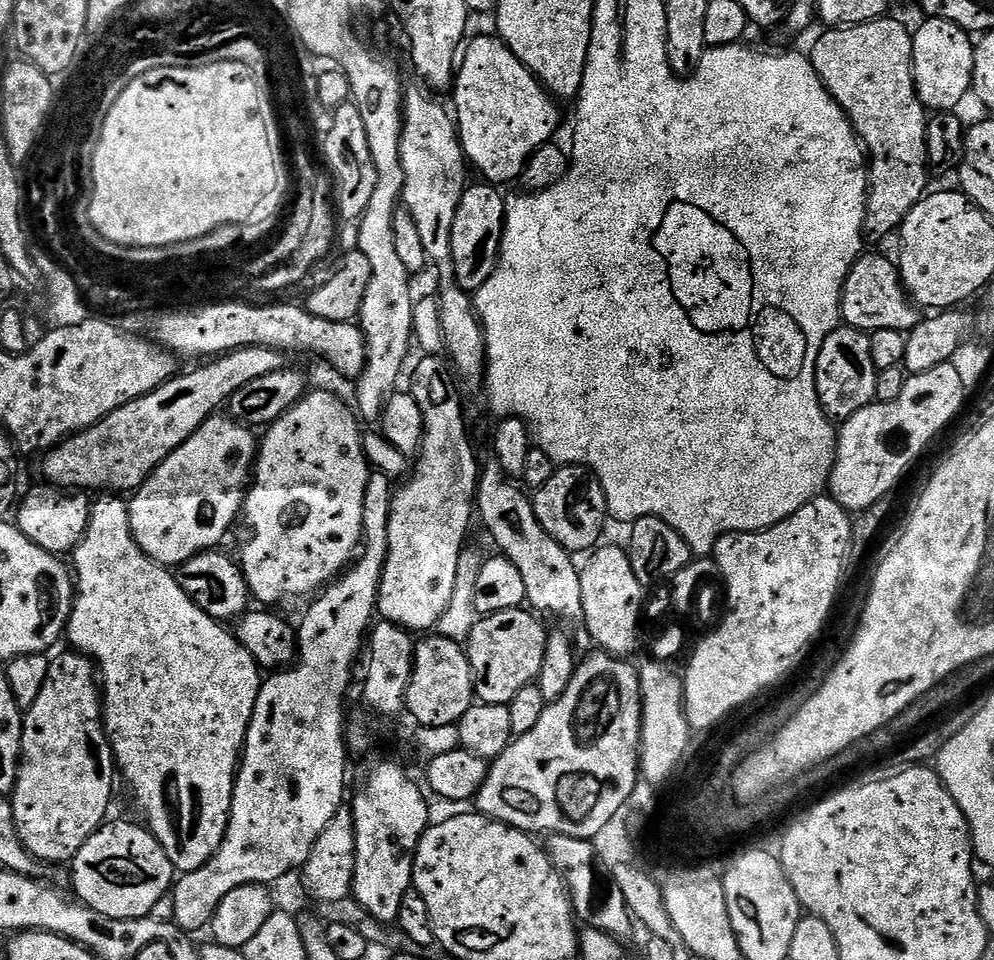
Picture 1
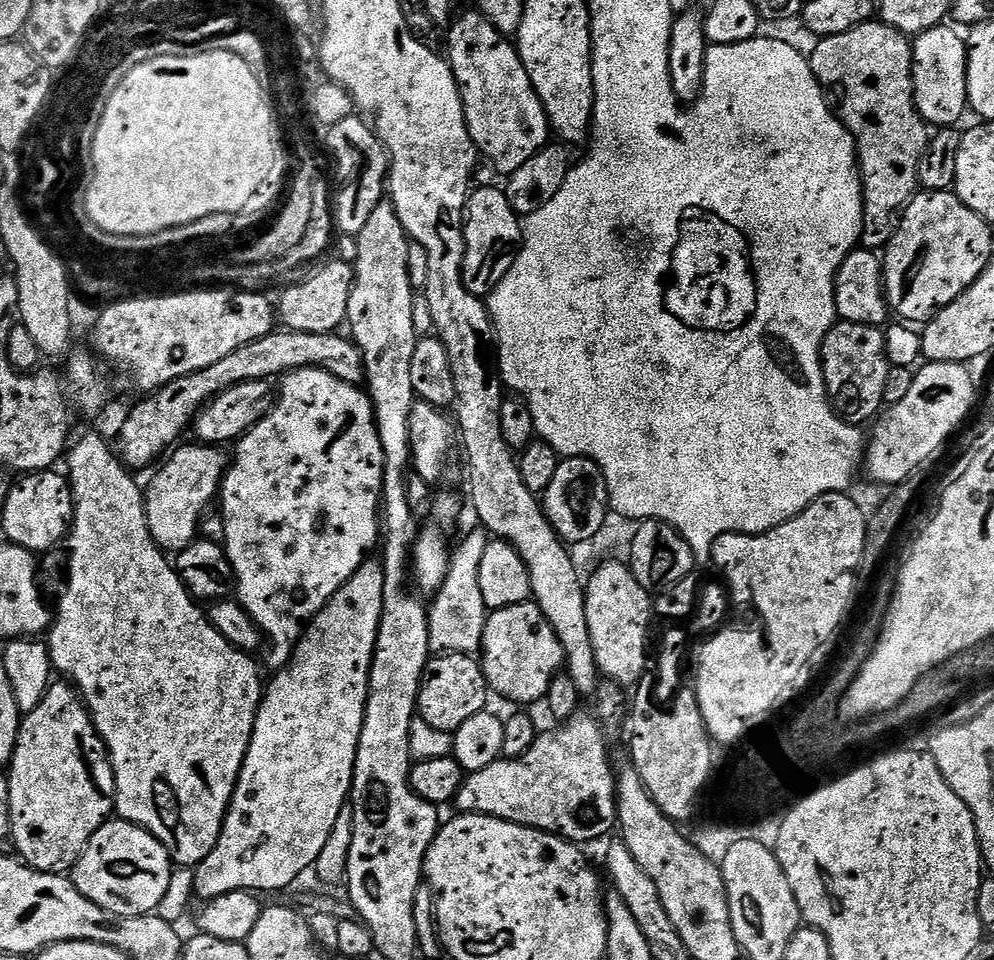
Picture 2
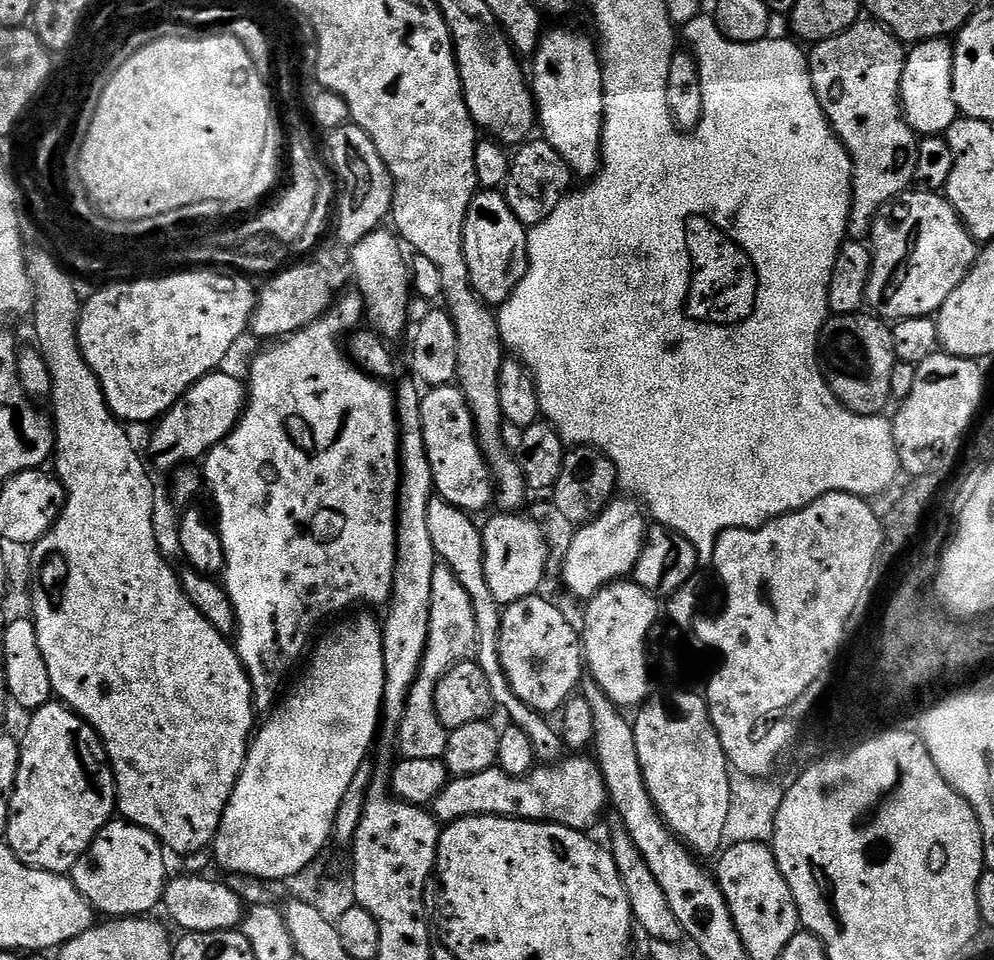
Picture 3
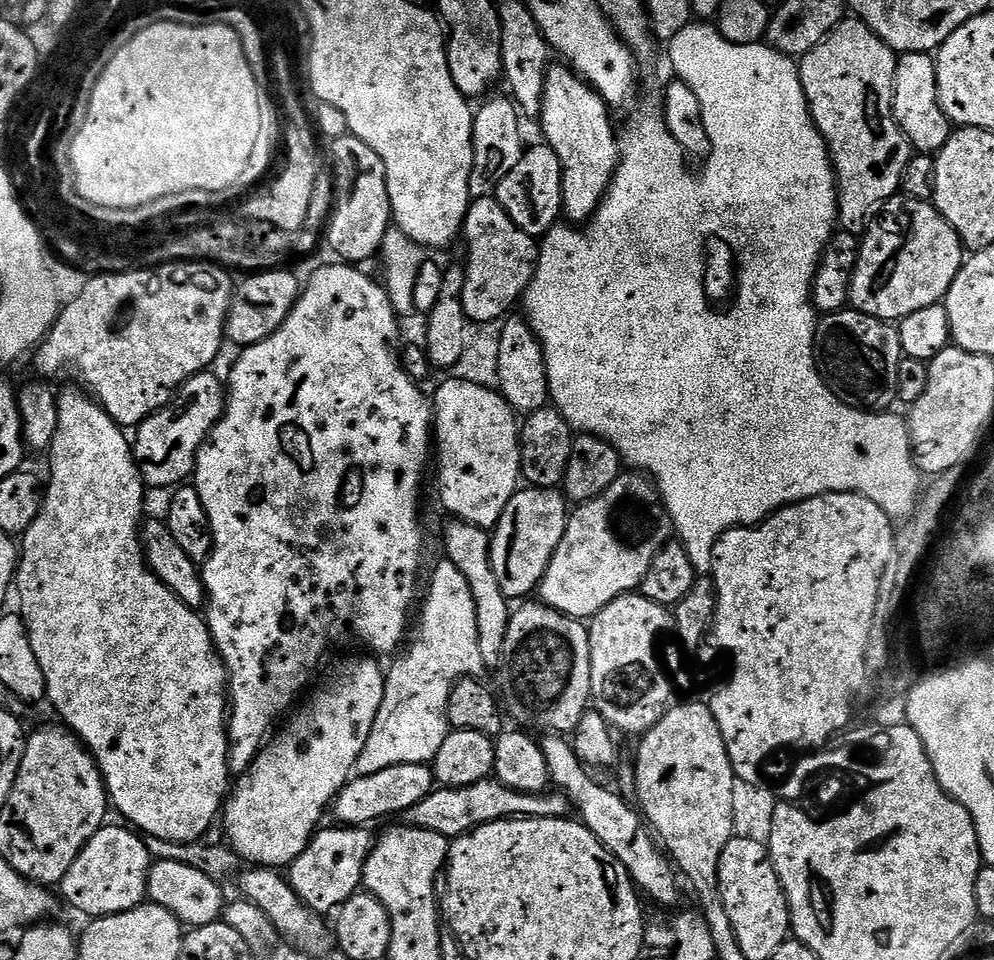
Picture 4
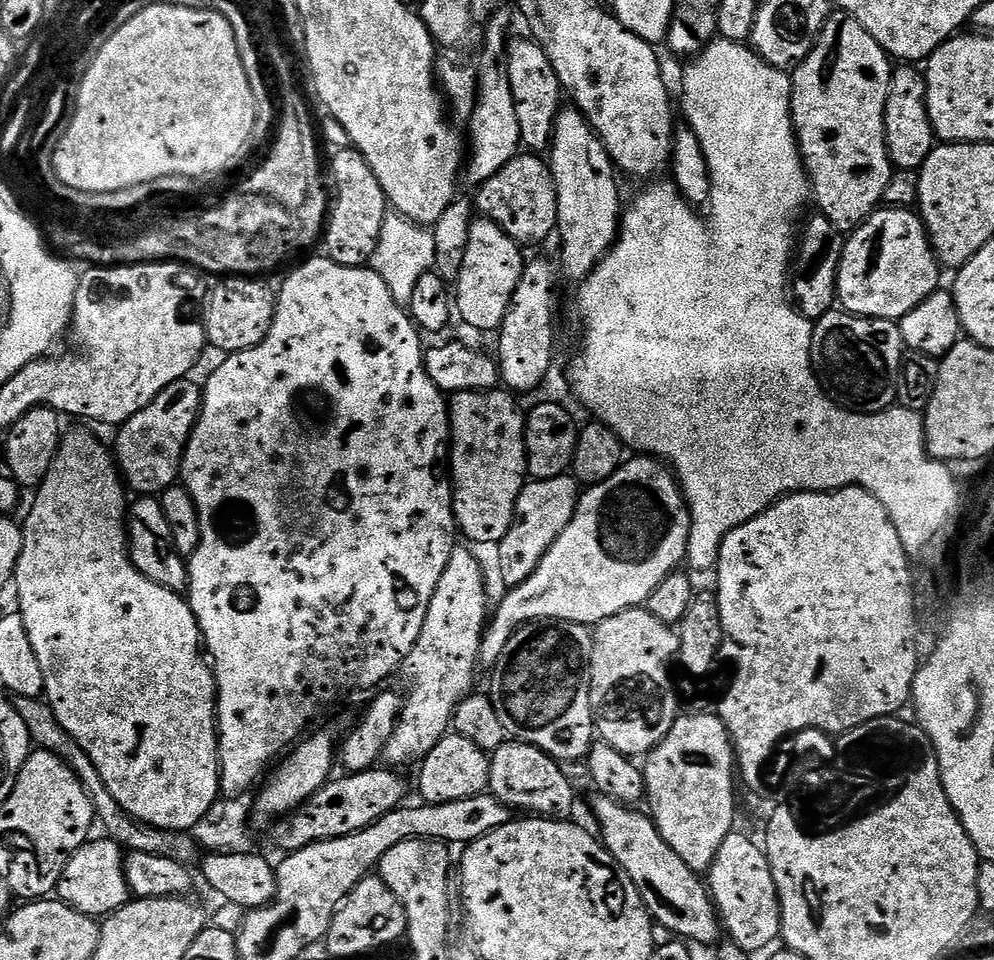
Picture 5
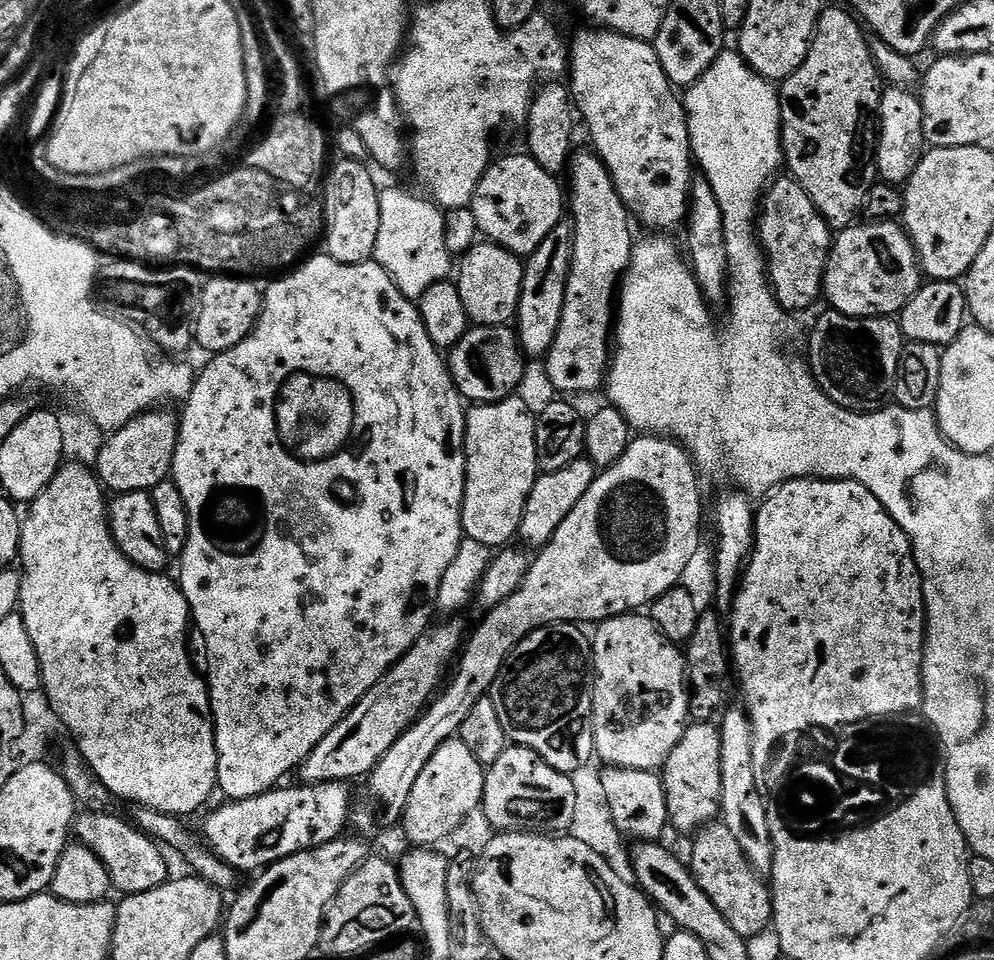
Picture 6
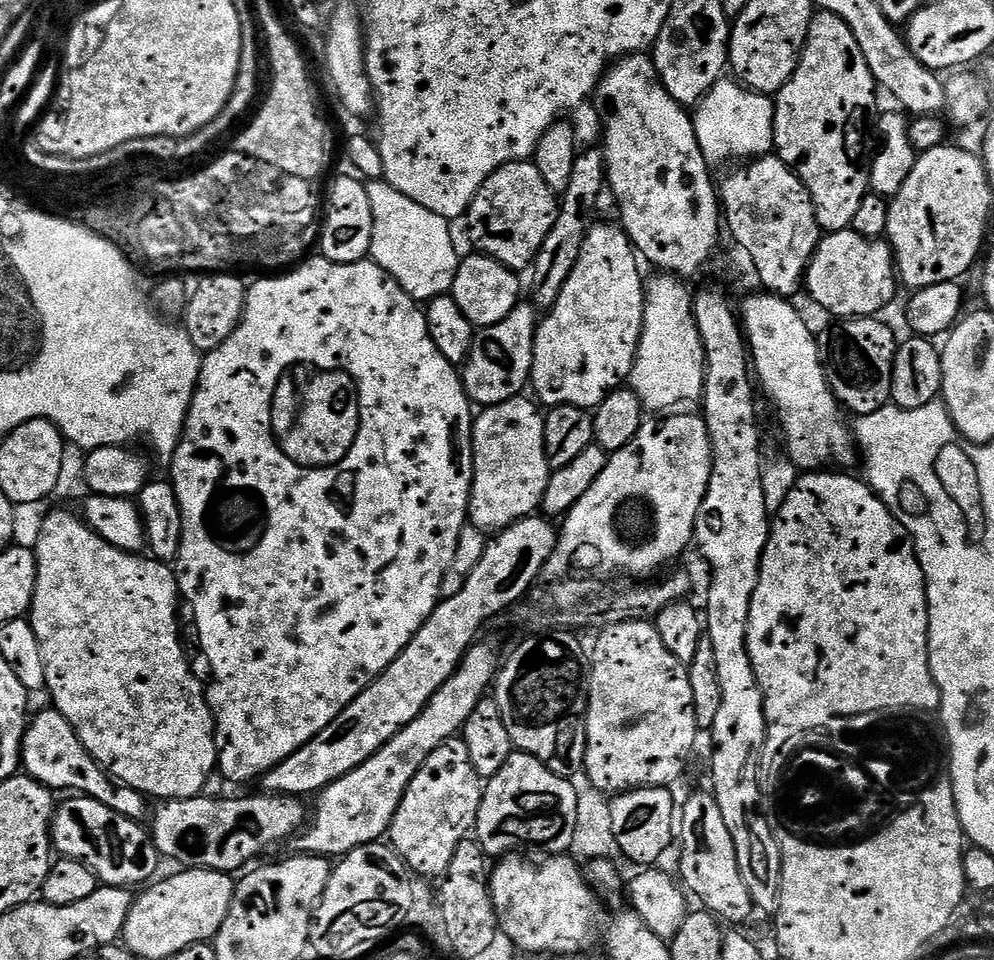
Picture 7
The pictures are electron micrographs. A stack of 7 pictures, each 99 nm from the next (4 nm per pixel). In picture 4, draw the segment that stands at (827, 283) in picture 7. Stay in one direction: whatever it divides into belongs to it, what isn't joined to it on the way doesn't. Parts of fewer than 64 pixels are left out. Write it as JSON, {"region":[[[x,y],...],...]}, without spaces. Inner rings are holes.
{"region":[[[897,194],[882,205],[879,213],[873,216],[862,233],[856,253],[856,265],[852,271],[851,307],[879,320],[904,320],[914,314],[914,310],[923,310],[926,306],[941,303],[965,259],[966,249],[960,243],[960,236],[942,218],[935,204]]]}

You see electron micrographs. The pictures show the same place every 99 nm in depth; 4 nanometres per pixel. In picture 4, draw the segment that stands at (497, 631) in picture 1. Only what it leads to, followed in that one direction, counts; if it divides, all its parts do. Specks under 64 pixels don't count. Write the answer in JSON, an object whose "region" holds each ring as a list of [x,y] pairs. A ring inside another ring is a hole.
{"region":[[[532,602],[521,603],[509,618],[498,669],[499,695],[507,715],[509,712],[520,723],[517,725],[528,730],[541,728],[544,734],[571,734],[582,714],[589,711],[592,699],[588,624],[555,612],[543,602],[528,603]]]}

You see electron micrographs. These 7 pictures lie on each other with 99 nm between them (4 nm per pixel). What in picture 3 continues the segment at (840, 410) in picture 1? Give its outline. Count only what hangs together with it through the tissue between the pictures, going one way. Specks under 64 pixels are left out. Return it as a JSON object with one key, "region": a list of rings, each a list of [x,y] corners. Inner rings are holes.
{"region":[[[863,311],[852,312],[849,316],[833,315],[828,323],[824,325],[820,331],[820,343],[818,345],[818,360],[822,365],[822,371],[825,380],[828,381],[830,390],[840,400],[841,404],[848,407],[849,412],[857,412],[859,416],[875,416],[885,411],[884,407],[890,404],[892,400],[892,391],[890,390],[890,377],[894,375],[894,366],[898,363],[896,359],[896,351],[894,350],[894,338],[892,337],[892,329],[883,319],[877,318],[875,315],[867,314],[864,316]]]}

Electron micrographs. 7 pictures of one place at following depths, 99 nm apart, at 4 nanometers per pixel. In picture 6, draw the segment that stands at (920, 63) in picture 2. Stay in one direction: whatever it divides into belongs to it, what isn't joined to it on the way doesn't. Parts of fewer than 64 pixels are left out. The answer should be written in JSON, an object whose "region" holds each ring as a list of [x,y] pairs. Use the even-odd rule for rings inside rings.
{"region":[[[888,86],[880,99],[876,171],[885,184],[907,185],[926,151],[922,102],[919,95],[912,91],[908,86]]]}

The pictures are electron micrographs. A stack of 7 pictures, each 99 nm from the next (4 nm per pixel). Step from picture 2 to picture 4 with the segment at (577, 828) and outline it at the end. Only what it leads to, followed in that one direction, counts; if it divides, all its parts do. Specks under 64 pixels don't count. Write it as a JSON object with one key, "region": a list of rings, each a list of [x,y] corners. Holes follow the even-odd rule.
{"region":[[[495,778],[479,780],[470,786],[461,788],[437,787],[429,796],[422,798],[418,806],[410,806],[410,810],[402,813],[405,824],[412,824],[422,830],[434,830],[434,834],[442,834],[455,838],[495,820],[515,820],[517,818],[542,818],[543,816],[567,817],[570,805],[567,796],[556,790],[548,790],[543,794],[535,792],[519,792],[507,788]]]}

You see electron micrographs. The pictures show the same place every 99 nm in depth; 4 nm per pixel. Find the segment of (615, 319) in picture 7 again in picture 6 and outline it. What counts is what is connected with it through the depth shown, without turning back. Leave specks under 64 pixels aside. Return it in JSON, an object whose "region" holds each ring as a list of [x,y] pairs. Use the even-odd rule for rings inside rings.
{"region":[[[577,151],[570,161],[570,173],[572,172],[570,219],[574,225],[572,233],[574,254],[572,255],[572,269],[568,275],[566,298],[562,306],[562,322],[554,338],[554,346],[546,357],[548,380],[560,392],[592,392],[595,388],[605,387],[610,367],[610,345],[614,340],[614,305],[618,300],[618,289],[629,264],[632,263],[634,247],[633,221],[630,219],[628,208],[622,202],[607,166],[600,161],[599,156],[591,151],[588,152]]]}

